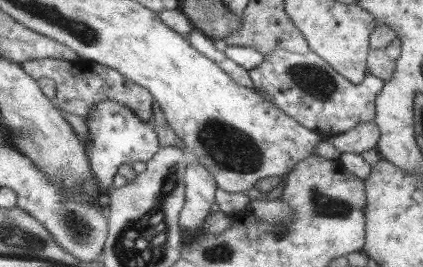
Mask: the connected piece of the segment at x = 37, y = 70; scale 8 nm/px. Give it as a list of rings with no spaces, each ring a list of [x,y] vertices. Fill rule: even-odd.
[[[45,58],[30,59],[20,64],[20,66],[35,81],[41,78],[52,79],[56,83],[56,107],[60,107],[73,115],[78,115],[84,120],[88,118],[88,113],[90,113],[94,103],[107,101],[108,99],[128,107],[143,123],[148,122],[152,116],[154,98],[150,91],[123,77],[119,71],[106,65],[84,59],[71,62],[65,59]]]

